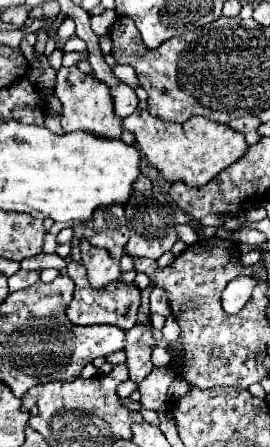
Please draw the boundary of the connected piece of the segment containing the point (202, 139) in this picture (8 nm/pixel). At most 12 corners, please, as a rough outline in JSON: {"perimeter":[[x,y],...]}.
{"perimeter":[[135,110],[123,128],[171,184],[205,186],[249,148],[201,116]]}

